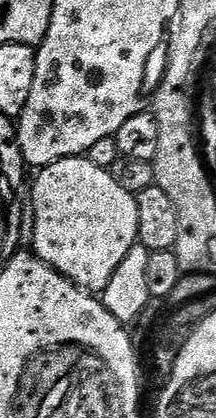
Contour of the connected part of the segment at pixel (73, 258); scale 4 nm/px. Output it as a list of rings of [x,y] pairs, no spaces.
[[[85,155],[66,157],[38,170],[29,204],[33,207],[33,252],[74,285],[101,295],[113,279],[113,271],[137,244],[135,194],[120,187],[106,169]]]

